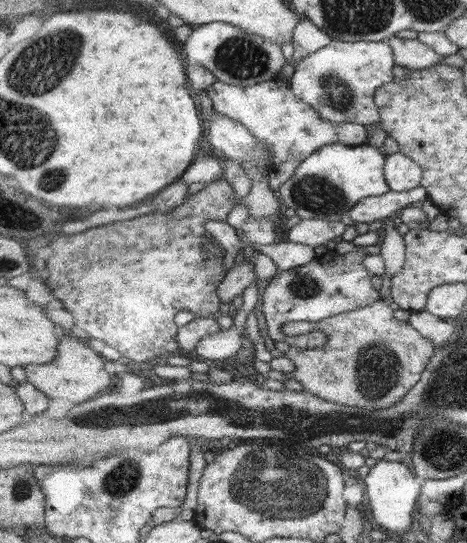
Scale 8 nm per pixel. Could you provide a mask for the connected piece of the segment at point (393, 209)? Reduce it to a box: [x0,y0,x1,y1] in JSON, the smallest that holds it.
[348,186,429,224]

